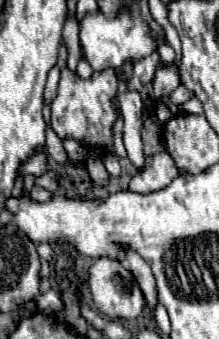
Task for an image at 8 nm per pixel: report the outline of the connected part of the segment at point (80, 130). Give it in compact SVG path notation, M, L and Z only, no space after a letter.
M68 68L60 74L58 94L52 100L52 118L50 126L60 138L74 138L84 146L98 146L102 152L112 152L112 124L116 114L112 110L112 98L118 90L118 78L112 70L108 72L94 72L90 80L82 80L76 72Z

